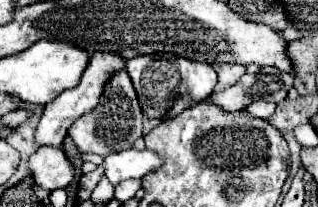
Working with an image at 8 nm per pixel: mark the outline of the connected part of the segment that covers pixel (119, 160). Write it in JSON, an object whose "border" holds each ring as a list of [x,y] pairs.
{"border":[[[123,150],[123,152],[113,152],[103,158],[103,176],[117,186],[121,180],[127,178],[143,178],[151,170],[155,170],[161,164],[161,158],[151,152],[151,150]]]}

